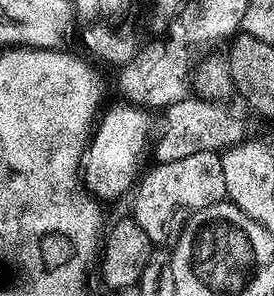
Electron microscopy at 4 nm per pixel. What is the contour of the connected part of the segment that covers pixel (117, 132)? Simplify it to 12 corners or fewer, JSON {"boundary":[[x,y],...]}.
{"boundary":[[135,104],[97,118],[80,174],[114,201],[135,188],[150,117]]}

